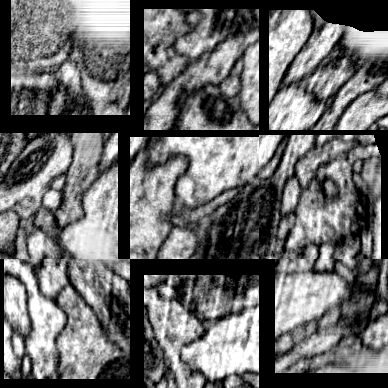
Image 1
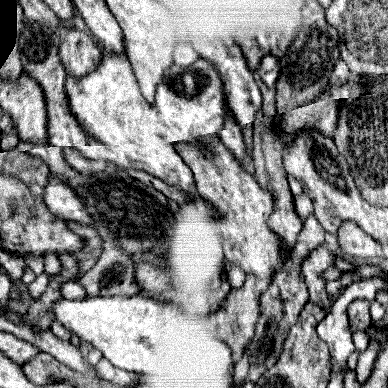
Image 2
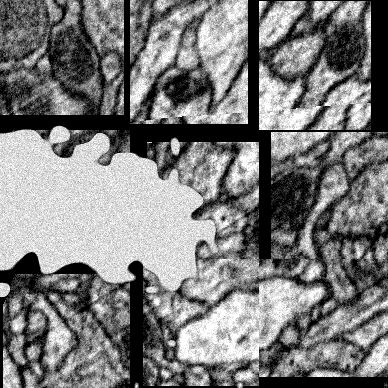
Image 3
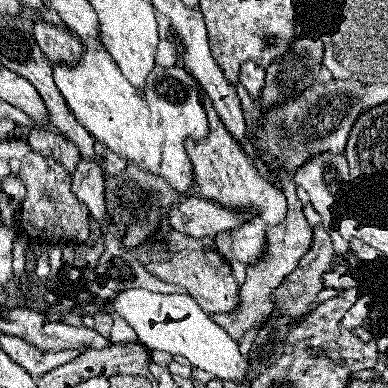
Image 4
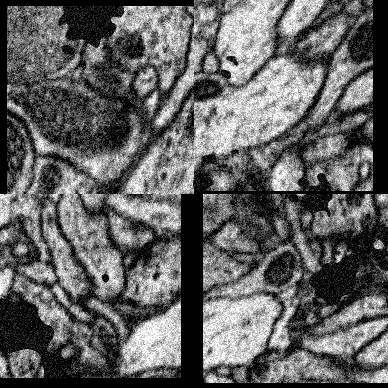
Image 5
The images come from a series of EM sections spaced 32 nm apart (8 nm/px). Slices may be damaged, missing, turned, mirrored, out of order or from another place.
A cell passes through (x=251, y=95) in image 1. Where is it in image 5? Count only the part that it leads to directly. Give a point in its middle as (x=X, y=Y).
(x=246, y=40)

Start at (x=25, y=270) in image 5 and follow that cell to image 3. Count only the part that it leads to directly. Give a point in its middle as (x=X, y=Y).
(x=69, y=285)

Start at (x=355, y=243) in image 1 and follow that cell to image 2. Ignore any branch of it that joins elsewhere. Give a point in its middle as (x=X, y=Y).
(x=13, y=264)

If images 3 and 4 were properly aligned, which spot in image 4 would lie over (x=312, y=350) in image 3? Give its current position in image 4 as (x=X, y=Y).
(x=98, y=355)

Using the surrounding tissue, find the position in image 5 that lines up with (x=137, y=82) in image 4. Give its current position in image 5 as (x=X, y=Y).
(x=234, y=87)

